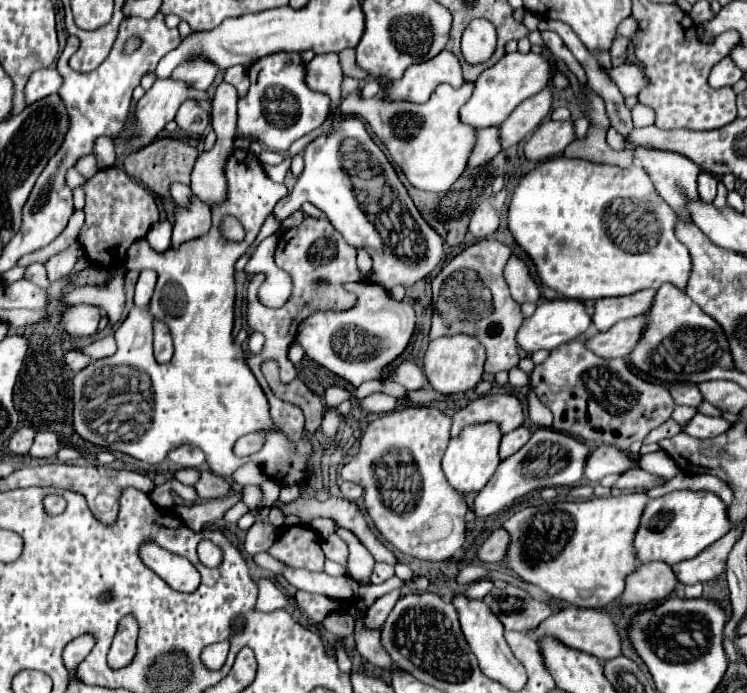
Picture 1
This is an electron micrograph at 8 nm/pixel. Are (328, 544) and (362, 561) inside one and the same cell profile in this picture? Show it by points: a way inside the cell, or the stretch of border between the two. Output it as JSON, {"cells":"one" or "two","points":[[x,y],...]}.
{"cells":"two","points":[[335,533],[338,534],[338,537],[342,538],[342,540],[346,542],[346,545],[348,546],[349,557],[348,564],[346,567]]}

